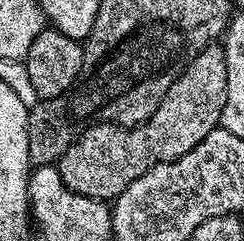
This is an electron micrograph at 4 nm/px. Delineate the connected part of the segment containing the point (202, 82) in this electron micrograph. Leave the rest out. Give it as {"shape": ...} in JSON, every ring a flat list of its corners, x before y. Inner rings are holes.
{"shape":[[213,43,206,46,185,67,182,76,174,79,170,91,166,91,162,103,158,103,154,115,150,115,148,121,131,127,93,123,76,138,74,143,70,143,70,147,60,156,58,162,64,185,73,189,75,193,81,193,99,201,111,202,122,191,126,191,126,187,130,187,130,183,134,183,134,179,146,175,146,171,150,171,155,165,173,161,194,151,194,147,198,147,198,143,202,143,202,139,206,139,206,135,210,135,210,131,214,131,219,126,225,99,226,59,223,48,219,44]]}

